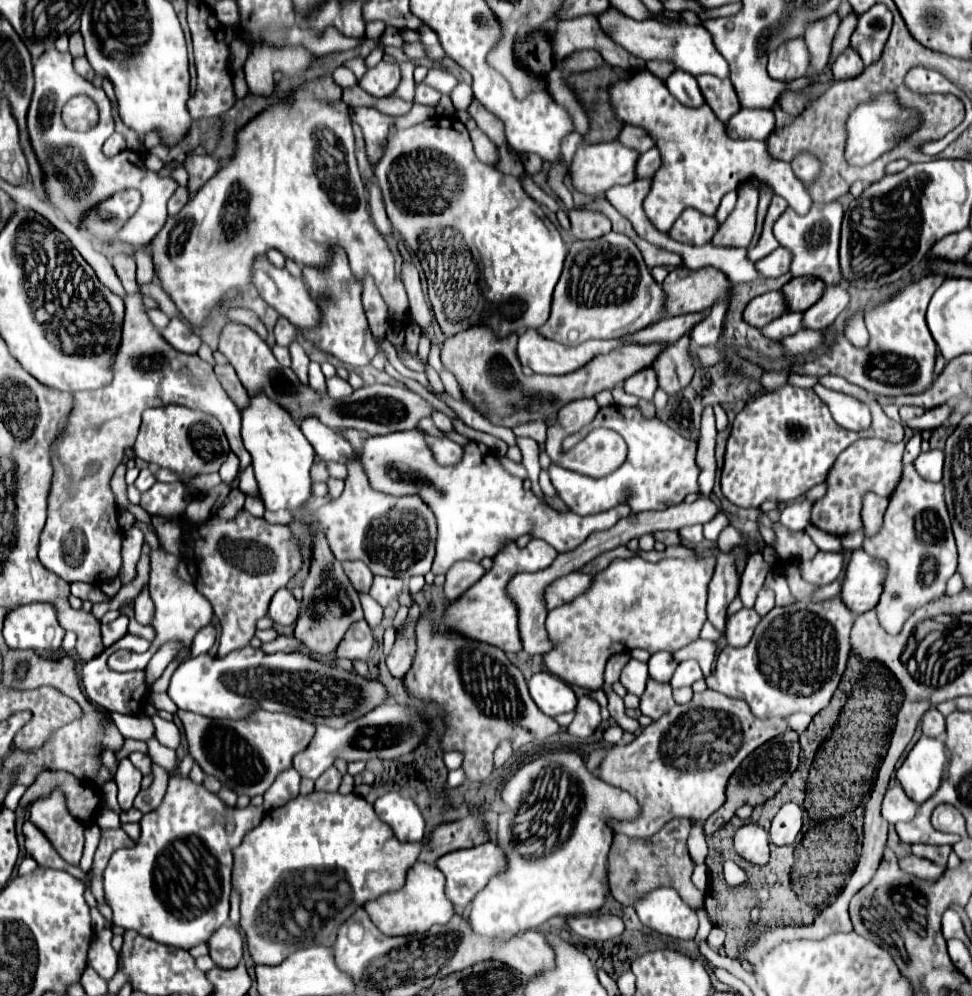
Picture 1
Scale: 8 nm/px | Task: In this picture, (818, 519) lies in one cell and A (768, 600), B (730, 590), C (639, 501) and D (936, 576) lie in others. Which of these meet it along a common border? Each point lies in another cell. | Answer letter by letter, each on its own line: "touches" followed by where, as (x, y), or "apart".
A: apart
B: apart
C: apart
D: touches (898, 481)

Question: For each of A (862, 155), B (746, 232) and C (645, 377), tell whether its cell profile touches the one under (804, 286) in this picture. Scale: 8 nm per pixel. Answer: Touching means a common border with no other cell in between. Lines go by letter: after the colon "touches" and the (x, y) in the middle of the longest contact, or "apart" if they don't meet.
A: apart
B: apart
C: apart

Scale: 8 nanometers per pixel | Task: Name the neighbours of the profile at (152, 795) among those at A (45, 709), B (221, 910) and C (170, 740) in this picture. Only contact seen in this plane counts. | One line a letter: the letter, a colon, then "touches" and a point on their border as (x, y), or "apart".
A: apart
B: touches (166, 787)
C: apart

